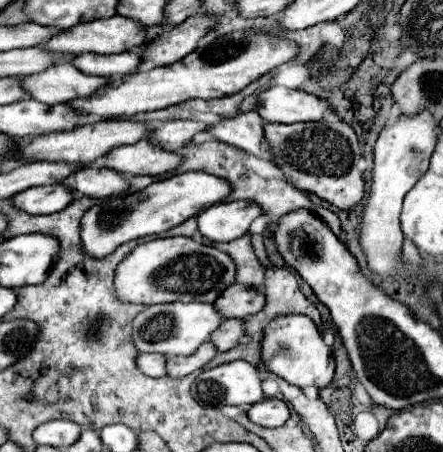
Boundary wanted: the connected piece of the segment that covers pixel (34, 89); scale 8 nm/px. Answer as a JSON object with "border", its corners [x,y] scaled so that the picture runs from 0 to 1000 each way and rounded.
{"border":[[[163,139],[117,144],[104,162],[77,162],[77,170],[36,170],[50,179],[50,192],[72,219],[86,219],[104,232],[149,228],[176,215],[199,215],[230,188],[239,188],[235,170],[194,166],[176,157]]]}

